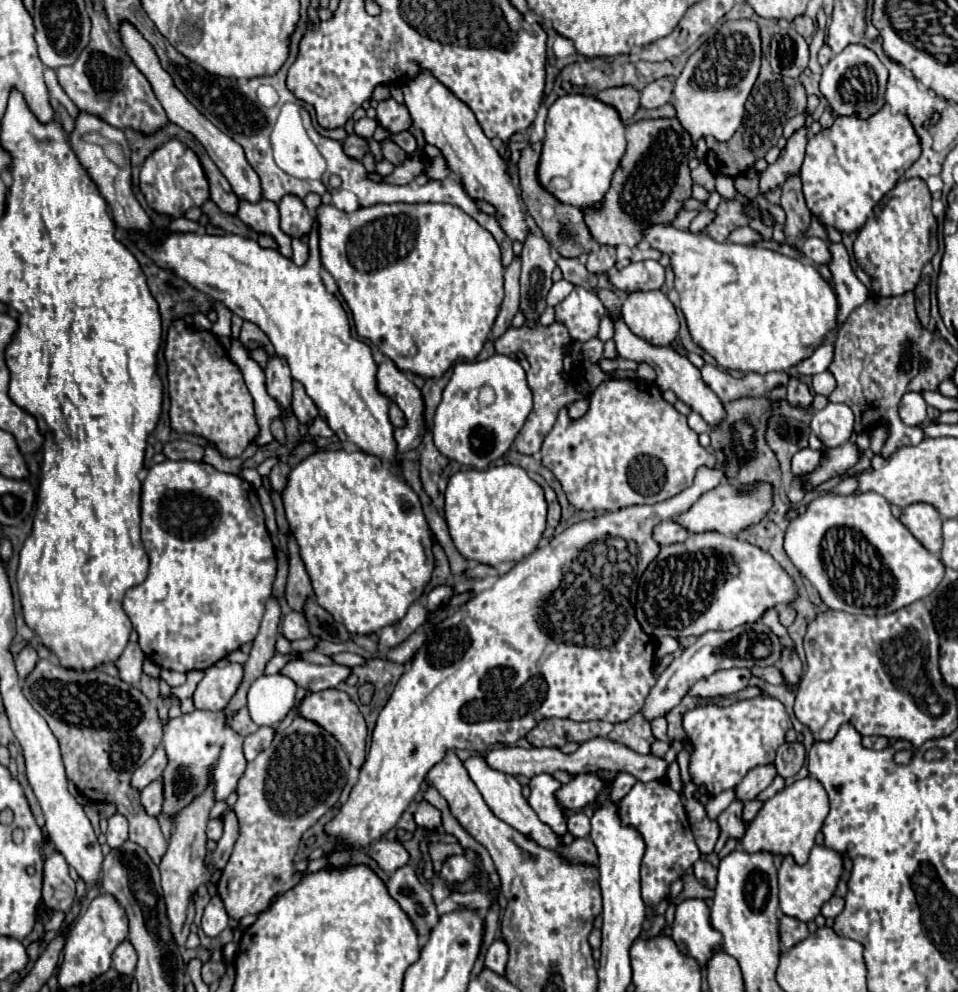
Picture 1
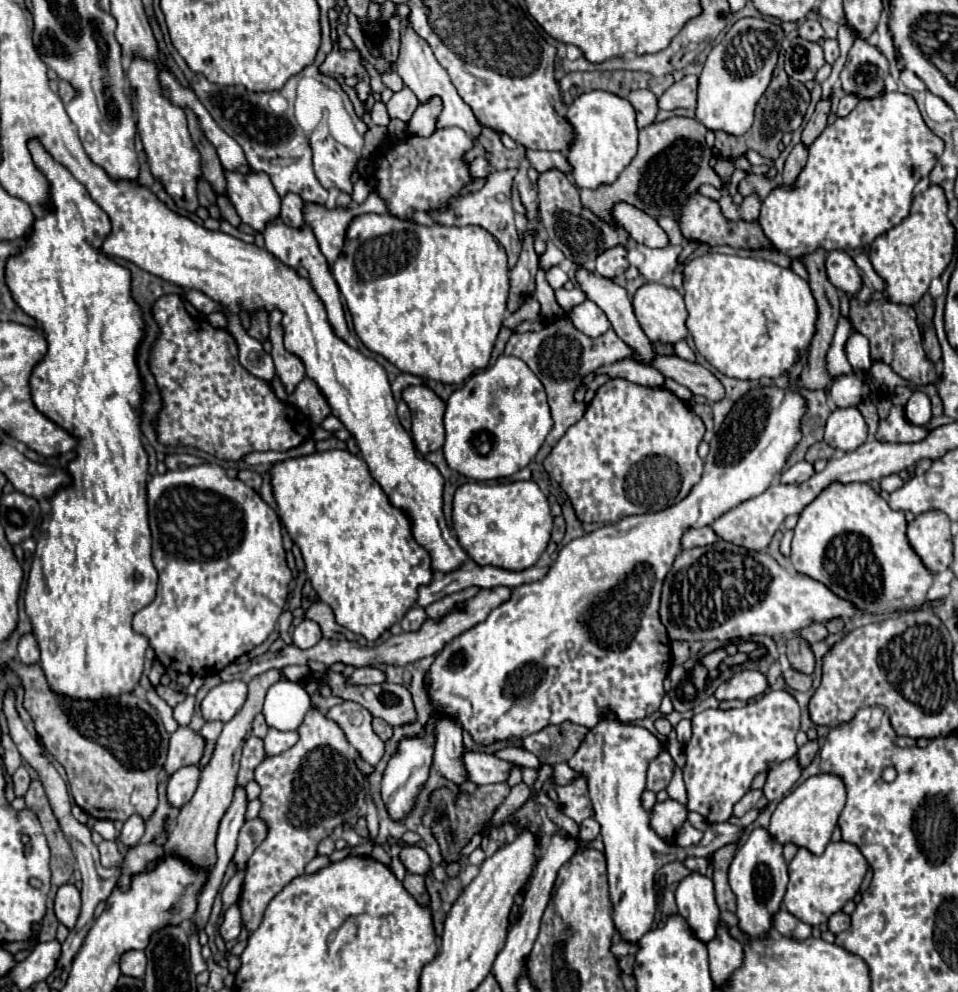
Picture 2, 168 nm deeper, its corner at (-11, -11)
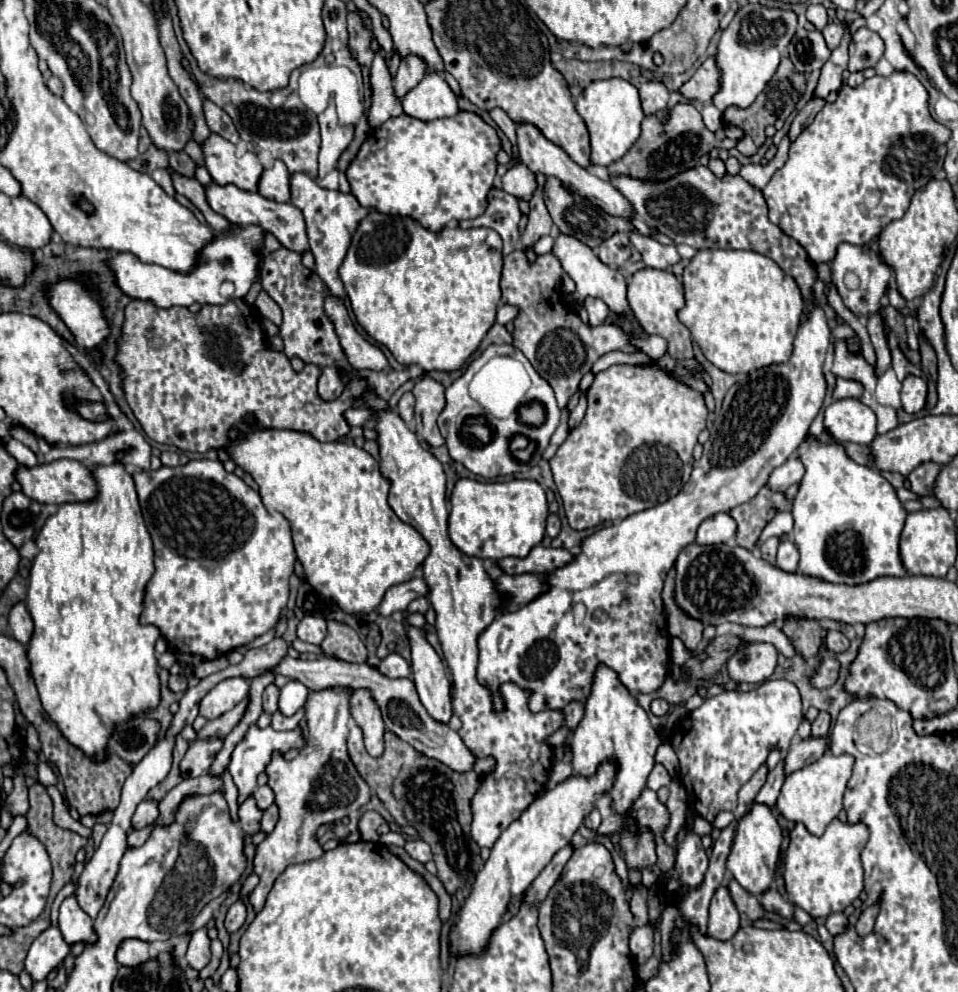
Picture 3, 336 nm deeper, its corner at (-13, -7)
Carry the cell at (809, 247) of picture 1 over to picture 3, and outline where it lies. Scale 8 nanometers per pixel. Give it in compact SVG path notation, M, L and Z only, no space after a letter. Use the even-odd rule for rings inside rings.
M841 244L837 248L837 254L831 262L831 278L833 278L833 284L837 286L839 290L839 296L843 298L843 302L849 306L849 310L855 314L855 316L867 316L867 314L873 314L873 312L879 312L881 310L881 296L885 294L887 290L887 282L891 278L891 270L889 266L879 258L879 254L875 250L871 250L869 246L853 246L853 244ZM847 272L853 272L859 276L859 280L863 282L863 294L855 294L851 292L843 278Z

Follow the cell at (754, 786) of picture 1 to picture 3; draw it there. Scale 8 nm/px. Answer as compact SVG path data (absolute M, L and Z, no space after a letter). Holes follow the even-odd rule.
M807 738L807 740L793 742L785 756L785 766L783 766L785 776L801 770L803 766L813 764L815 760L819 760L825 754L825 750L827 750L825 738Z

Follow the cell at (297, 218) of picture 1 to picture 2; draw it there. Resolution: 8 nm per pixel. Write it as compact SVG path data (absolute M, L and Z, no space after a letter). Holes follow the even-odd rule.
M285 194L281 198L281 212L279 212L281 220L289 226L303 226L305 220L303 220L303 200L297 196L297 194Z

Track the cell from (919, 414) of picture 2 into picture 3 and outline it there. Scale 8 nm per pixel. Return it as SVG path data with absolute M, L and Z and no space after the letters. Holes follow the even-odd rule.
M907 376L903 380L903 390L901 390L901 408L907 414L917 414L925 408L927 402L927 382L923 378Z

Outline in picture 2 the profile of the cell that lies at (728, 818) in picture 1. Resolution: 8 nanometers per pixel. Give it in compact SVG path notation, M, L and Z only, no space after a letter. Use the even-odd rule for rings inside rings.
M749 790L733 808L733 816L743 816L749 808L755 808L759 804L759 800L763 798L761 790Z

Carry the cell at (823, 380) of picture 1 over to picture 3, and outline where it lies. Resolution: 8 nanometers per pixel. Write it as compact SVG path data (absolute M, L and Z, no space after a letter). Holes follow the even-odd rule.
M837 378L837 386L833 392L833 400L841 400L841 398L861 398L863 394L863 384L857 380L845 380L845 378Z

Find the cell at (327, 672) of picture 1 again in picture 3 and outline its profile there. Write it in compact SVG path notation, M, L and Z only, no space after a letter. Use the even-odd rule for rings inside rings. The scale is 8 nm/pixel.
M389 654L387 658L383 658L377 666L377 670L387 676L387 678L403 678L403 676L411 676L411 668L409 664L399 656L399 654Z

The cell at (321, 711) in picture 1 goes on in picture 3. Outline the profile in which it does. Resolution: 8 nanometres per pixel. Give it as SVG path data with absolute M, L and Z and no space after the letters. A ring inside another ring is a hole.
M357 690L349 698L349 710L357 726L363 730L365 736L365 748L371 756L381 756L383 754L383 732L385 724L379 718L379 710L367 690Z

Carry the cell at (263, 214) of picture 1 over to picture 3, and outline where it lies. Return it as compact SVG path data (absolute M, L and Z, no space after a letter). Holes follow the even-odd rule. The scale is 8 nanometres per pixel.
M211 134L201 146L207 162L207 170L211 178L219 186L233 184L247 192L257 192L263 164L253 152L245 152L243 156L235 154L235 144L223 140L217 134Z

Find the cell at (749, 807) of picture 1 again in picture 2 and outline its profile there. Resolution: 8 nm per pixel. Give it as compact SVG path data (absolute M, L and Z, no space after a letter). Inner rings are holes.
M603 714L603 718L599 718L599 722L589 728L587 738L583 738L579 750L567 762L587 780L595 820L601 824L601 838L605 844L609 892L615 908L615 928L627 942L637 942L645 932L651 930L655 914L653 876L657 870L661 870L671 860L683 860L687 856L707 858L719 850L719 846L727 846L731 840L739 840L741 836L741 826L733 826L729 822L711 824L697 846L679 848L669 846L655 834L655 830L651 830L649 812L645 812L641 806L641 794L645 792L647 766L663 750L667 750L667 740L659 740L643 726L625 724L613 714Z

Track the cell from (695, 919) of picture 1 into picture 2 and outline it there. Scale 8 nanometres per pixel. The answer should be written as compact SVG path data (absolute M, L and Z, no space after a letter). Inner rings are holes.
M691 872L679 882L675 890L675 900L679 914L689 922L699 940L709 942L711 938L715 938L719 908L715 904L711 878L699 872Z

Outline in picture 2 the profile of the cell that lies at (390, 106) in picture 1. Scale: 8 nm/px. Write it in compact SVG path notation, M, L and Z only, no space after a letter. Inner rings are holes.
M403 86L403 90L399 90L391 96L391 100L387 102L387 110L389 110L389 116L409 122L417 104L419 104L419 100L415 98L415 94L411 94L411 90L407 90L407 86Z

